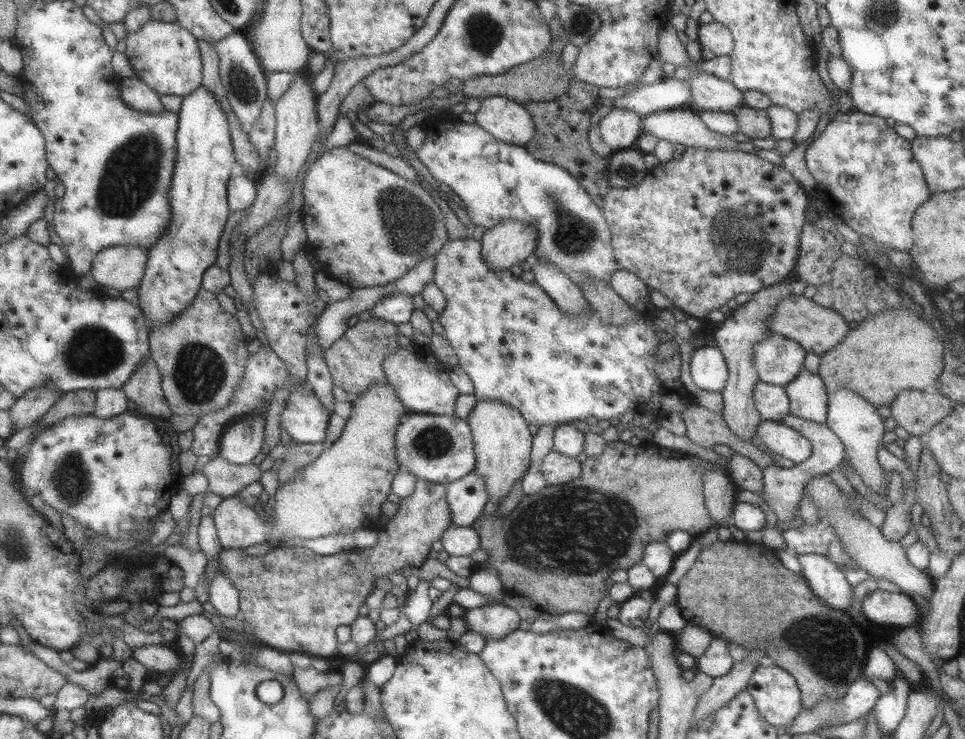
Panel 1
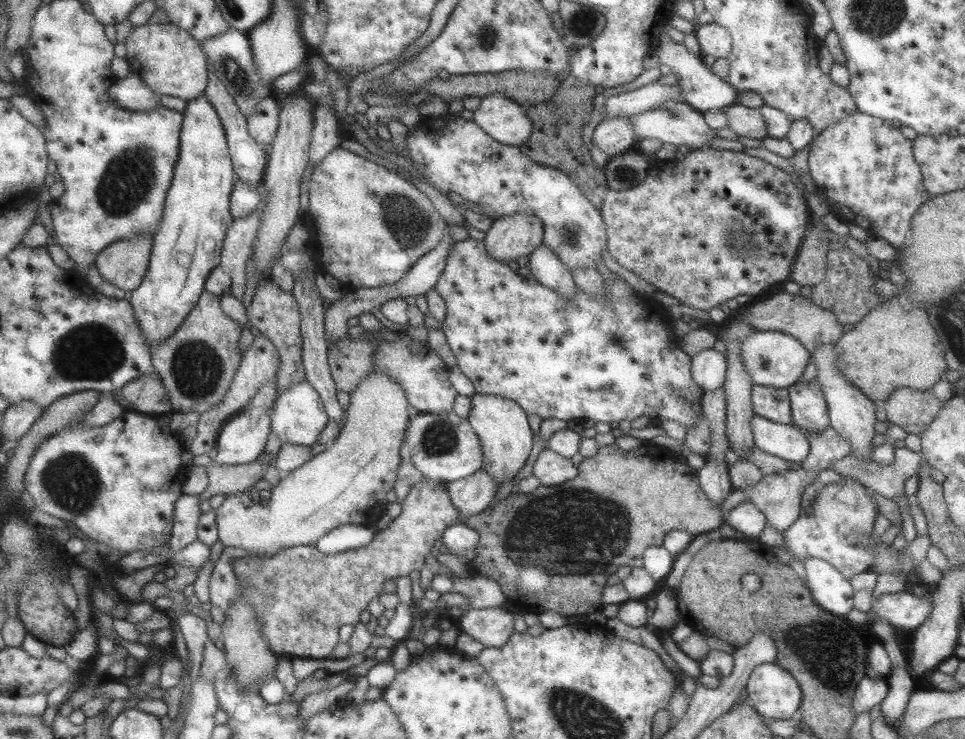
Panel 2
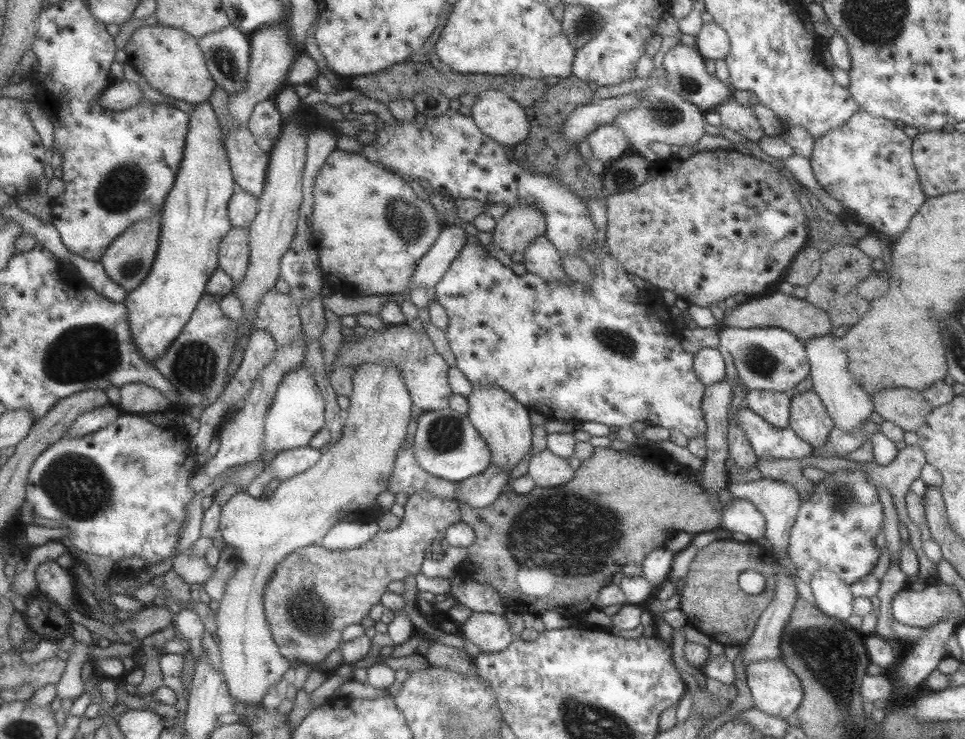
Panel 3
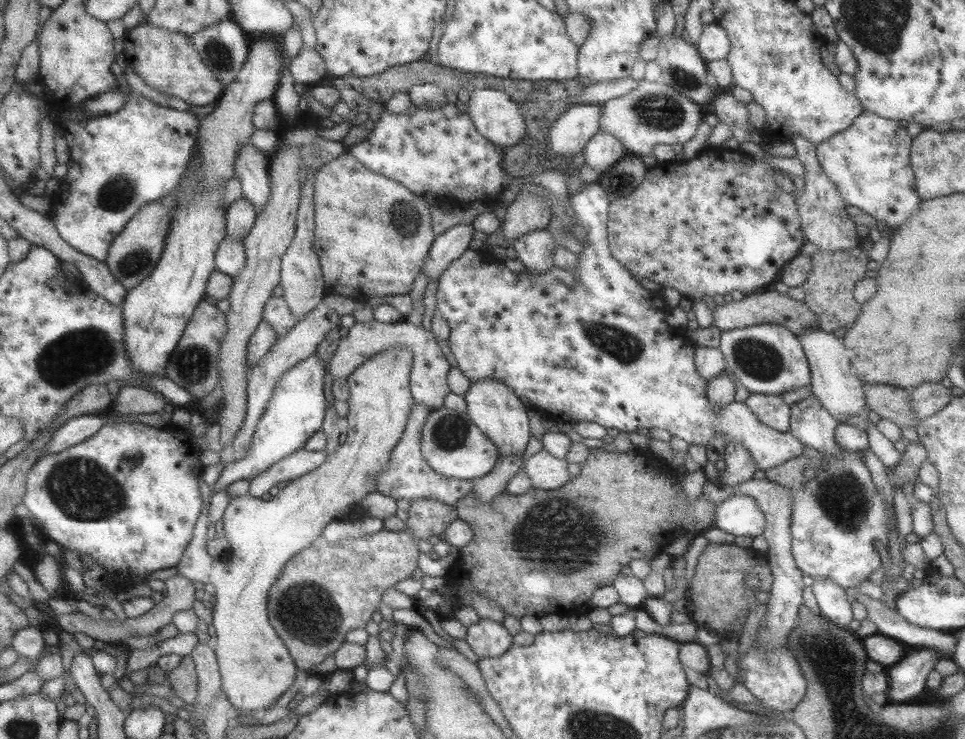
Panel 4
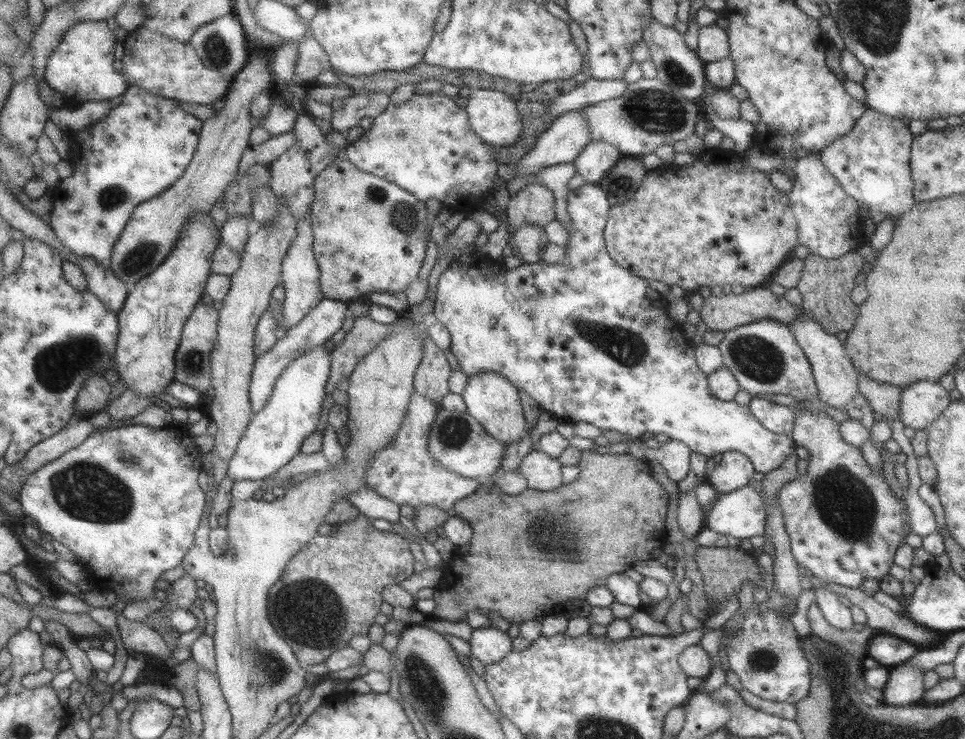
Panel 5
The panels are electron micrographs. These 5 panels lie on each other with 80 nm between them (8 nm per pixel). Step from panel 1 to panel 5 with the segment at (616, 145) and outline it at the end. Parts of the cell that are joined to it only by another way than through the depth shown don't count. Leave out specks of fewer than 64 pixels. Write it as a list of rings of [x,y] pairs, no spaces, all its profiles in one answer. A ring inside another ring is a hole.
[[[601,140],[590,141],[573,161],[575,175],[583,178],[585,184],[597,184],[622,157],[611,144]]]

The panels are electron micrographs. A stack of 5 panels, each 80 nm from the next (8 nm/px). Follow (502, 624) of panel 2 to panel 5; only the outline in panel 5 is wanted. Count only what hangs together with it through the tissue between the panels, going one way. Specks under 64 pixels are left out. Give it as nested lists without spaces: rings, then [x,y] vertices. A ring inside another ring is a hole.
[[[492,625],[485,628],[473,628],[469,638],[470,654],[483,666],[499,662],[512,650],[512,639]]]

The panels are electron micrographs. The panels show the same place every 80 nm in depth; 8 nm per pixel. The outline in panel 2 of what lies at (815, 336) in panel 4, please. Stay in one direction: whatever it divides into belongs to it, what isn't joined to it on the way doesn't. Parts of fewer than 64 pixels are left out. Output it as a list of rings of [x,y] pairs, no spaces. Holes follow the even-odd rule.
[[[824,344],[816,348],[810,356],[818,370],[815,379],[818,380],[821,392],[825,396],[829,426],[849,443],[849,456],[863,462],[871,462],[871,438],[876,434],[873,427],[876,421],[876,404],[844,379],[837,367],[838,361],[833,344]]]

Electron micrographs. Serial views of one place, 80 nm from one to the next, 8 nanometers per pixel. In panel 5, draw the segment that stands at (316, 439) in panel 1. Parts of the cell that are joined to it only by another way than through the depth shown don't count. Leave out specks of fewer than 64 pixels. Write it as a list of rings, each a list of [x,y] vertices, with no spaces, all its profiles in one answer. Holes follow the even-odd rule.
[[[320,344],[300,354],[289,363],[289,366],[281,371],[281,374],[276,378],[273,392],[267,399],[265,406],[259,412],[253,414],[249,424],[243,431],[235,452],[228,460],[226,476],[232,478],[235,482],[238,480],[261,480],[263,477],[273,474],[280,466],[283,466],[290,458],[299,453],[303,440],[316,431],[329,369],[330,353],[327,353],[324,344]]]

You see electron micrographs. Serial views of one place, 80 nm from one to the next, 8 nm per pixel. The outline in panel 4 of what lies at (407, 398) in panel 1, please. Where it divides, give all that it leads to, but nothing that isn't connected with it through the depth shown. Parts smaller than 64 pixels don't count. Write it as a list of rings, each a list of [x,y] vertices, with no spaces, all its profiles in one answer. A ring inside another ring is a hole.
[[[405,319],[391,324],[377,322],[377,320],[365,323],[355,322],[348,329],[347,335],[340,337],[337,348],[328,364],[329,374],[332,380],[346,379],[355,367],[363,364],[368,358],[394,346],[404,346],[411,352],[409,391],[414,402],[424,404],[431,409],[443,407],[444,398],[450,392],[446,381],[450,369],[449,363],[431,332],[423,330],[423,327],[414,326]]]

